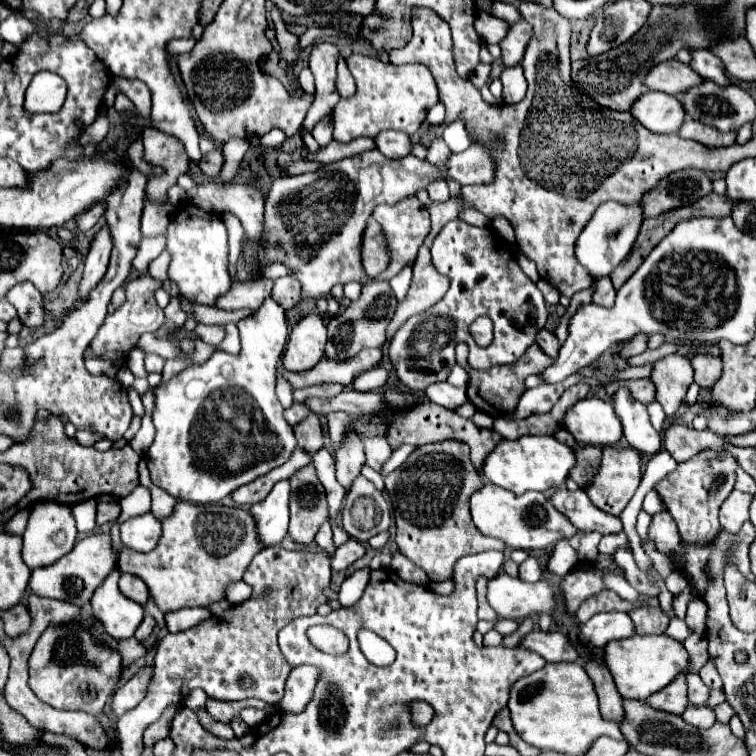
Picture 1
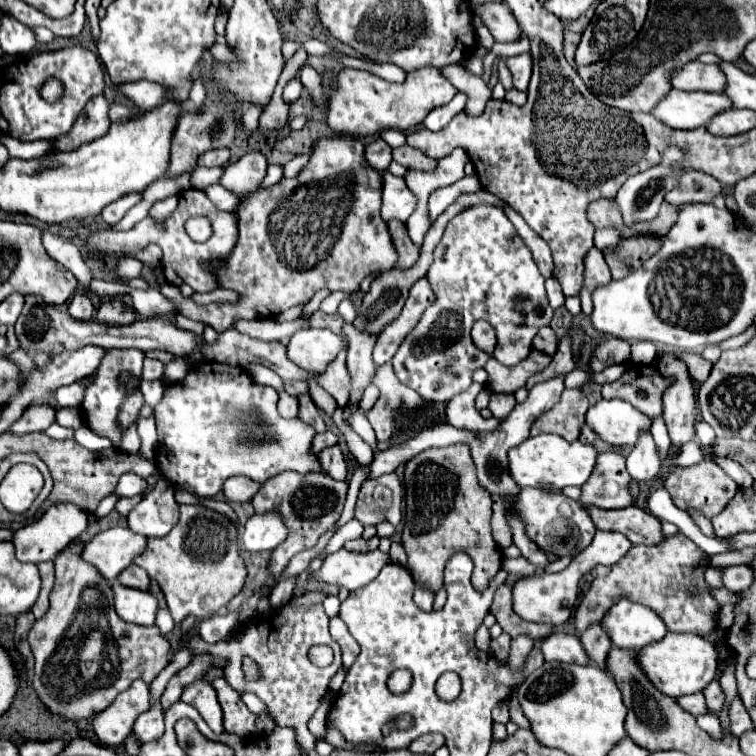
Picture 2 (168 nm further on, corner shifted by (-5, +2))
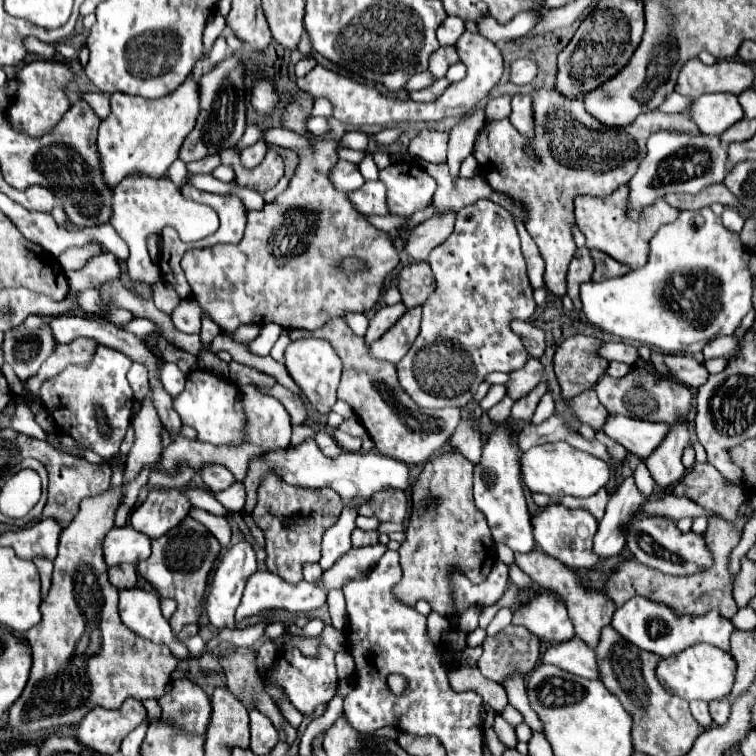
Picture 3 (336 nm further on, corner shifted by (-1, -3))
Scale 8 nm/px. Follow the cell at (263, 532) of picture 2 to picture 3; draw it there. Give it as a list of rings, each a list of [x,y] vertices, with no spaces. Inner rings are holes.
[[[241,540],[239,544],[231,546],[219,560],[219,566],[215,568],[213,576],[211,576],[211,582],[209,582],[209,592],[207,592],[207,604],[205,604],[205,610],[207,610],[207,616],[209,616],[209,622],[217,628],[235,628],[235,610],[241,602],[241,594],[243,594],[243,588],[245,588],[245,582],[249,578],[249,574],[253,574],[257,570],[257,556],[255,556],[255,548],[251,542],[247,540]]]

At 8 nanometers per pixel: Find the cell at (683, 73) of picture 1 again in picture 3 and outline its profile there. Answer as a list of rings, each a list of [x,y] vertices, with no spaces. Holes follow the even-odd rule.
[[[693,58],[681,68],[675,92],[687,98],[695,98],[709,92],[739,94],[739,90],[751,86],[753,76],[755,70],[743,62],[721,60],[713,66],[707,66],[699,58]]]

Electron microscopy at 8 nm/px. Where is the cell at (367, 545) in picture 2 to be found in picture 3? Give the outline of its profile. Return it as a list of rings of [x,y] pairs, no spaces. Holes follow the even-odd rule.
[[[353,530],[353,534],[351,534],[351,544],[355,546],[355,548],[361,548],[361,546],[373,546],[373,544],[377,544],[379,542],[379,534],[375,532],[375,530],[371,530],[371,532],[363,532],[363,530]]]

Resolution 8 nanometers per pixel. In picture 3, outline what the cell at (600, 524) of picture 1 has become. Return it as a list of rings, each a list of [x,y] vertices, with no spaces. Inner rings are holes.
[[[633,518],[625,530],[625,540],[627,540],[629,552],[641,564],[657,568],[663,574],[685,576],[685,574],[695,574],[699,570],[705,570],[713,564],[703,538],[693,532],[687,532],[687,534],[679,532],[675,522],[671,522],[669,518],[643,518],[643,520]]]

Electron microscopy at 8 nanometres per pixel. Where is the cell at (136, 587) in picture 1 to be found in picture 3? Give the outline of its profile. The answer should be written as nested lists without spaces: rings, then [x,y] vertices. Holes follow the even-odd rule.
[[[133,564],[113,566],[113,570],[109,570],[109,582],[113,582],[113,586],[117,586],[119,590],[135,588],[135,584],[137,584],[135,566],[133,566]]]

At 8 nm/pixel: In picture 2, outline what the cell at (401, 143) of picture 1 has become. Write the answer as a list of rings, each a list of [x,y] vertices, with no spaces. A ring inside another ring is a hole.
[[[381,139],[371,141],[369,145],[365,145],[365,161],[377,171],[385,171],[391,163],[391,147]]]

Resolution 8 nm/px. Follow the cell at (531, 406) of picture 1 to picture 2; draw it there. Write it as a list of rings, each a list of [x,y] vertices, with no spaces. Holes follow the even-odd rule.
[[[473,383],[465,393],[455,395],[449,401],[447,417],[451,425],[461,429],[471,429],[471,431],[493,431],[501,423],[499,419],[493,419],[493,417],[489,419],[481,417],[481,413],[475,407],[475,397],[479,391],[481,391],[481,385]]]

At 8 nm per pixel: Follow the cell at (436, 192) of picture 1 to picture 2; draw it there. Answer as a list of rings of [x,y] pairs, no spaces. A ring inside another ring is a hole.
[[[409,145],[393,149],[393,161],[403,165],[405,169],[417,169],[417,171],[431,171],[437,165],[435,159],[423,155],[421,151],[417,151],[417,149],[409,147]]]

